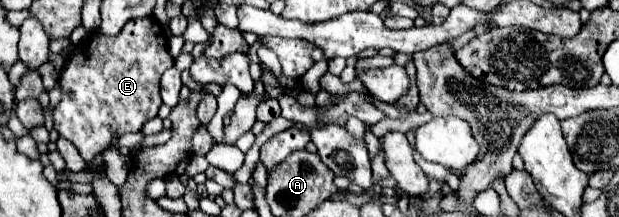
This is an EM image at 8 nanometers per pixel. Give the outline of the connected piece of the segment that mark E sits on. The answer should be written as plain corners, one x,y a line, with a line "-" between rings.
155,17
131,19
115,37
93,33
89,43
71,53
61,71
63,99
53,111
55,129
77,147
85,163
91,163
109,145
109,129
117,135
137,133
145,121
157,115
163,103
159,81
171,67
173,57
167,51
163,27

